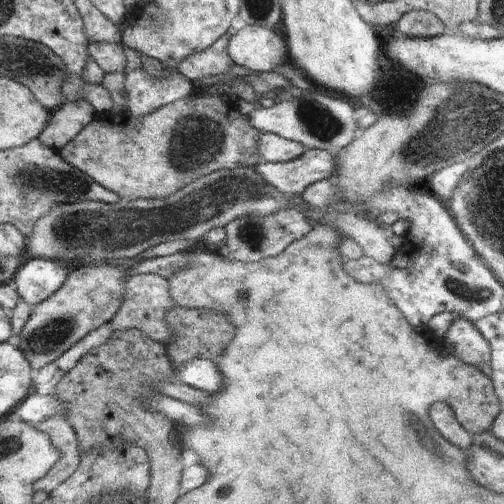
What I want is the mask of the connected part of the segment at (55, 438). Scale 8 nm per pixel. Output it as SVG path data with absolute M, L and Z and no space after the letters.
M60 413L49 416L37 428L50 437L59 452L59 459L42 478L35 482L34 491L53 494L57 486L72 476L78 466L80 452L77 436L65 416Z

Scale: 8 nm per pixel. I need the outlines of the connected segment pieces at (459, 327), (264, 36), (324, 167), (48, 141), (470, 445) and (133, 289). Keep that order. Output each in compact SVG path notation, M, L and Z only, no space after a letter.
M458 317L442 338L452 346L452 352L456 352L456 356L460 356L462 362L474 365L485 375L491 376L493 373L489 365L491 348L488 340L481 335L472 322Z
M250 25L239 31L236 30L227 46L229 57L235 64L261 73L272 73L278 71L284 64L290 64L288 49L284 35L276 33L276 31L268 27Z
M307 149L298 158L281 163L261 161L253 169L282 194L296 196L307 186L335 176L335 155Z
M85 99L64 102L60 108L51 112L49 121L39 134L40 142L59 150L67 145L88 124L96 112Z
M436 402L430 408L430 418L438 432L459 449L471 451L474 448L473 434L466 430L457 419L455 412L444 402Z
M132 275L125 282L123 303L119 311L109 320L111 329L114 331L125 331L136 329L144 331L149 339L155 340L166 346L171 339L173 329L165 319L166 311L176 305L168 294L168 281L158 275Z

